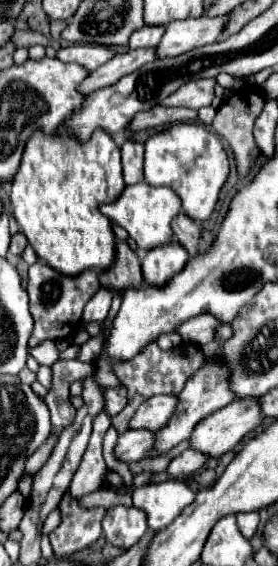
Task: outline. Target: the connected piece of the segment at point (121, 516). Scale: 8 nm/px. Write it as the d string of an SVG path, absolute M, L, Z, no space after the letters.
M115 506L103 518L103 534L113 546L129 550L147 534L147 514L135 506Z

